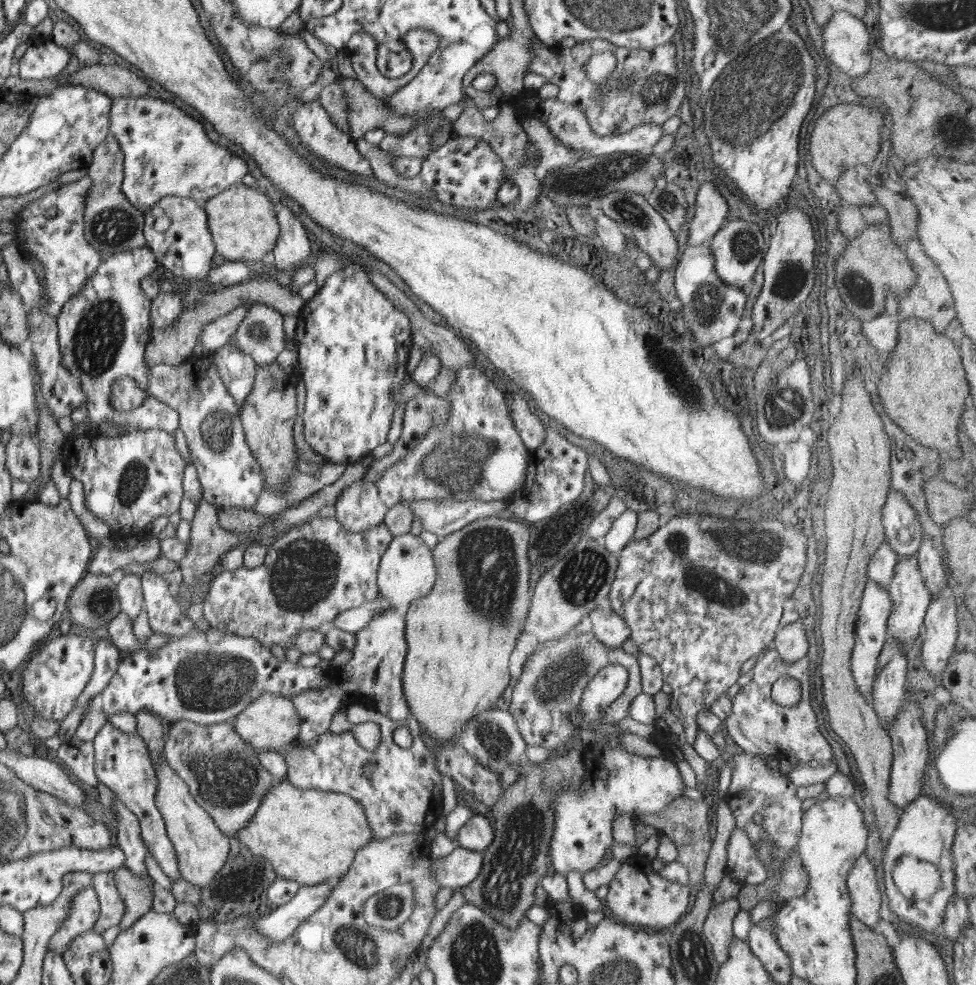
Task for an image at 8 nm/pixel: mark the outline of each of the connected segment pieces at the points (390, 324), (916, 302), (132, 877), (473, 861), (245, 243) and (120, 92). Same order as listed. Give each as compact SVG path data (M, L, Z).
M350 264L346 267L334 272L323 282L317 293L310 300L306 301L303 309L298 313L300 328L295 338L295 346L297 348L297 358L302 373L302 380L305 382L306 401L304 407L303 423L304 438L310 445L310 448L322 455L324 460L336 465L357 465L364 456L371 454L372 450L380 444L387 441L387 436L391 427L394 409L397 405L391 394L397 389L402 380L406 378L406 366L410 348L413 345L411 323L408 319L407 312L397 307L397 303L391 301L380 289L375 288L369 279L370 268L366 268L360 264Z
M910 238L904 244L904 252L908 262L912 264L917 274L917 281L914 286L909 288L907 294L898 296L899 298L899 316L908 318L916 316L929 321L936 328L936 331L944 333L950 325L950 322L957 317L955 309L955 300L951 295L949 284L941 270L936 267L932 259L928 258L917 238Z
M126 866L113 871L115 885L125 904L125 913L120 921L121 931L130 928L143 914L152 910L154 882L148 873L133 874Z
M456 846L447 856L433 858L431 872L440 887L460 889L478 876L483 862L482 852Z
M232 186L230 190L213 197L204 205L208 215L208 229L212 234L215 252L226 261L260 262L274 250L280 235L280 225L276 221L276 206L259 189Z
M103 61L91 66L83 66L68 77L70 85L80 85L89 89L100 90L113 97L153 95L152 86L145 83L134 72L120 67L113 62Z

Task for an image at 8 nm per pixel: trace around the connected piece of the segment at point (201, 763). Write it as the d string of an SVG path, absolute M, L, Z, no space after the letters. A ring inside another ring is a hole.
M175 721L172 730L165 740L165 760L184 779L190 787L190 793L195 802L210 812L212 819L219 825L224 834L232 834L243 828L259 811L267 796L268 789L276 783L274 775L270 773L254 756L252 744L240 739L239 732L232 721L216 725L200 725L193 721Z

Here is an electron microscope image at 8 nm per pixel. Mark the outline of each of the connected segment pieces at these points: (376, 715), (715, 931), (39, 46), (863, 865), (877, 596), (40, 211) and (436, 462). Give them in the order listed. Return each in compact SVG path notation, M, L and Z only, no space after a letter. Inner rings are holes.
M352 706L345 708L350 724L376 722L380 725L381 742L374 751L358 745L352 730L342 734L326 733L312 746L300 746L297 740L282 751L287 766L285 780L300 788L333 793L348 794L356 799L368 819L374 839L384 839L395 834L422 833L432 827L442 816L442 777L435 767L435 758L421 734L421 728L414 717L394 721L376 710ZM398 726L406 726L412 733L410 748L398 747L393 740ZM391 816L398 816L400 823L394 823Z
M736 898L723 900L722 903L711 907L705 920L704 934L712 945L714 959L719 964L724 963L730 954L729 946L734 938L732 921L741 909Z
M35 37L20 58L19 76L26 80L44 80L58 76L72 56L70 48L58 46L49 38Z
M865 854L856 860L846 877L846 884L851 898L852 916L873 929L879 929L882 923L880 918L882 892L878 888L874 866Z
M868 580L862 591L861 603L857 612L854 629L855 643L851 652L850 668L860 695L870 704L872 702L872 687L874 687L879 654L889 637L887 622L892 609L893 600L887 589L877 582Z
M88 175L76 182L62 185L58 190L48 192L29 203L14 221L26 238L23 249L25 255L31 260L36 260L45 272L45 278L40 280L42 290L51 298L51 302L60 306L66 305L78 294L96 270L99 270L100 254L87 242L85 230L87 198L94 187L94 181ZM51 208L58 209L58 214L48 220L46 212Z
M476 366L474 368L459 368L459 370L454 371L457 372L456 384L448 393L448 396L445 397L451 406L449 420L447 420L445 424L435 424L435 426L425 434L425 437L421 438L421 441L417 442L417 445L410 449L406 456L403 456L398 460L396 465L384 471L384 475L381 475L381 477L375 480L375 482L365 482L365 480L361 479L348 485L348 488L341 490L342 494L339 494L339 497L337 498L335 511L338 522L340 522L344 528L351 530L352 532L362 532L374 526L378 526L385 520L385 514L388 512L388 509L400 502L404 503L405 501L412 501L415 499L464 499L466 497L472 499L477 498L484 502L490 502L491 500L508 500L524 485L528 470L530 451L525 447L521 436L518 434L518 431L514 426L508 408L506 407L506 401L504 401L504 394L496 388L494 383L492 383L492 380L488 378L488 375L480 371L480 369L477 369Z

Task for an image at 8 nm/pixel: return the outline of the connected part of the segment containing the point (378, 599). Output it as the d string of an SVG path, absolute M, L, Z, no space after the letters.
M378 594L370 602L343 610L338 616L335 616L332 624L340 630L356 634L359 630L368 626L374 614L378 614L381 610L387 610L389 607L392 608L390 601Z

